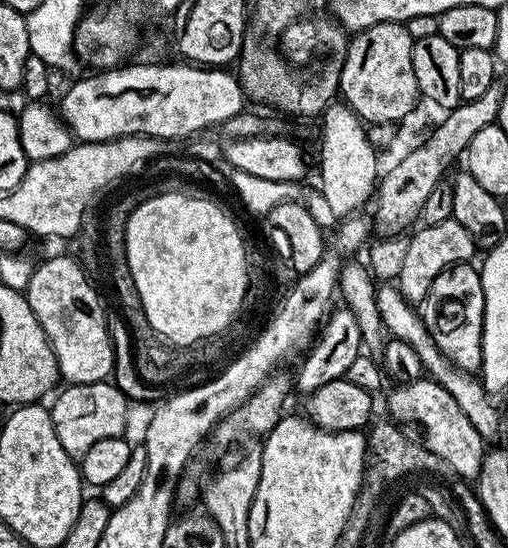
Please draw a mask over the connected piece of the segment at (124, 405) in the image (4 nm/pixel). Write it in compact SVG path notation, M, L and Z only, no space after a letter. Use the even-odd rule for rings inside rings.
M112 381L92 382L91 384L69 384L66 390L54 400L51 405L53 423L55 424L55 436L59 436L59 444L63 444L63 452L74 460L87 456L87 451L99 440L119 438L126 433L125 425L129 422L130 399Z

